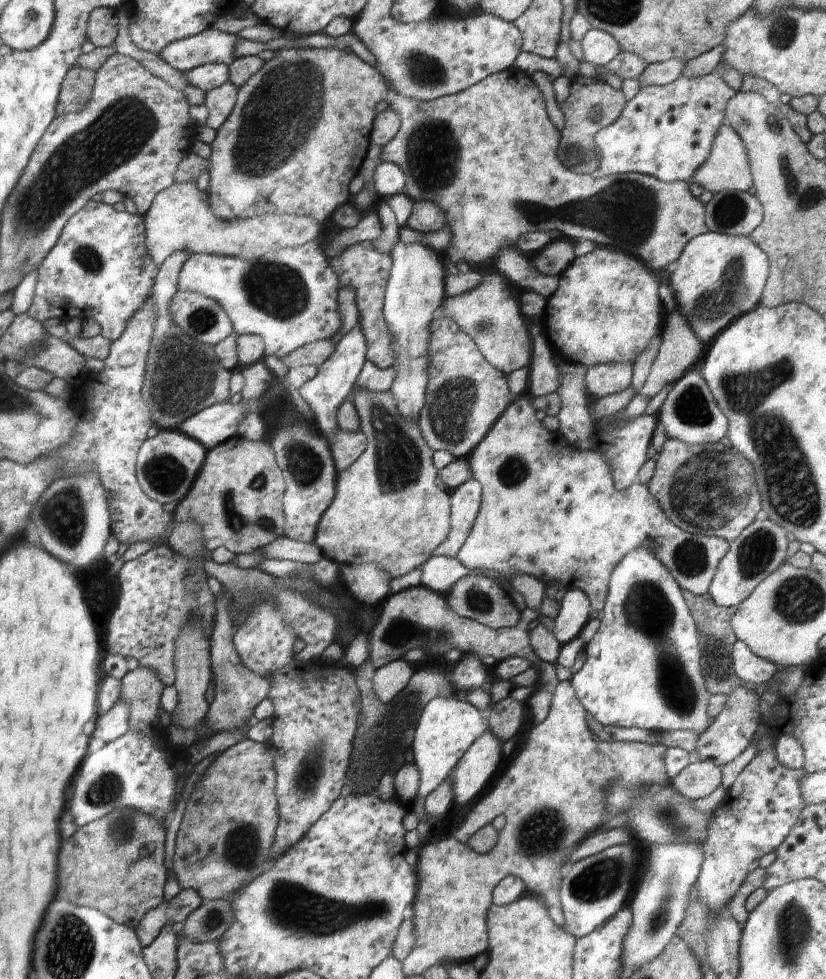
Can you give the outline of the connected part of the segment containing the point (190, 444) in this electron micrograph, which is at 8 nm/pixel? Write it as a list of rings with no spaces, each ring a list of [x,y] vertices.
[[[161,429],[155,437],[149,438],[140,451],[139,479],[144,490],[162,504],[181,503],[194,488],[207,461],[209,448],[191,434],[178,429]]]

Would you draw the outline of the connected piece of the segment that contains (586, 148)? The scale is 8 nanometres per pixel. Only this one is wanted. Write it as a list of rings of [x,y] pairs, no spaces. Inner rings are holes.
[[[582,75],[571,79],[569,92],[566,100],[559,104],[565,122],[560,134],[559,159],[573,173],[591,175],[602,162],[595,136],[623,114],[627,106],[627,95],[622,89],[610,87],[602,78],[584,78]]]

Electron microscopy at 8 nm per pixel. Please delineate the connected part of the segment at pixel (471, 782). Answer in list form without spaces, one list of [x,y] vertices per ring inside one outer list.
[[[488,727],[488,732],[466,752],[454,768],[450,778],[452,786],[452,805],[470,802],[478,792],[482,793],[484,786],[493,778],[494,770],[498,770],[498,762],[502,756],[503,744]]]

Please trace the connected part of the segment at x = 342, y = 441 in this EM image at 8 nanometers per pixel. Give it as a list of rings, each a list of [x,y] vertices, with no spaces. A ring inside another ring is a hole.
[[[339,429],[327,440],[330,442],[338,471],[346,471],[367,448],[367,435],[362,430],[344,432]]]

